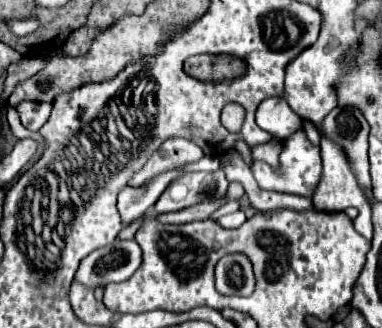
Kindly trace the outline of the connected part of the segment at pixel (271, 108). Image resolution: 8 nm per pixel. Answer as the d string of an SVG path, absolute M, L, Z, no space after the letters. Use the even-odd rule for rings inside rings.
M282 97L264 99L256 111L256 123L278 139L286 139L302 129L302 117L296 115Z

